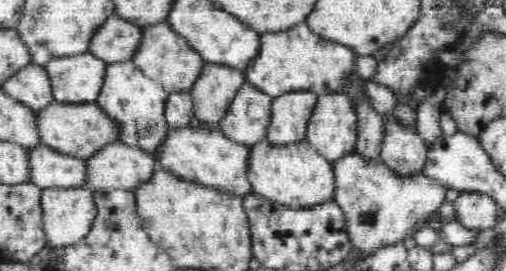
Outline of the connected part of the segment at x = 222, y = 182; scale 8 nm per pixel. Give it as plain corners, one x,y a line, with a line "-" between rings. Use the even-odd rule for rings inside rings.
204,126
173,128
158,151
157,167
176,177
242,198
254,194
249,179
250,146
230,140
221,130

